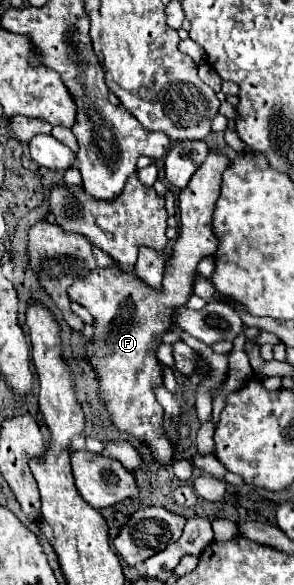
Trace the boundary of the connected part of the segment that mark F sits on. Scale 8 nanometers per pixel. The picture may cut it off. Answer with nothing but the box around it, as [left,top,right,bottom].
[67,152,231,462]

